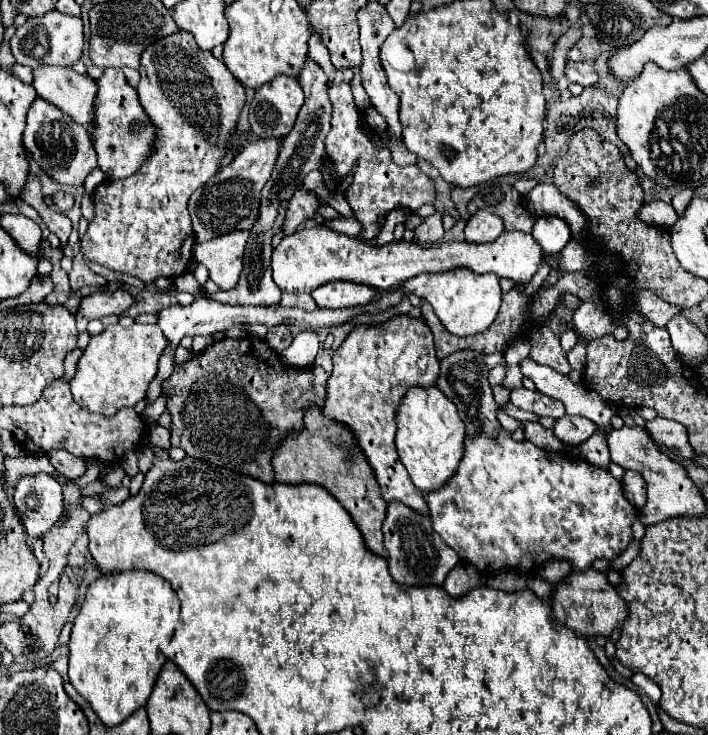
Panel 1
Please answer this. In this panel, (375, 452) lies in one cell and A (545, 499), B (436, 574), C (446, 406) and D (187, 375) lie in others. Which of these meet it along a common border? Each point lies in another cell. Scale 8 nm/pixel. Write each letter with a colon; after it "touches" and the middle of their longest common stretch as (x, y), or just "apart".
A: touches (426, 504)
B: touches (408, 507)
C: touches (395, 437)
D: touches (325, 391)

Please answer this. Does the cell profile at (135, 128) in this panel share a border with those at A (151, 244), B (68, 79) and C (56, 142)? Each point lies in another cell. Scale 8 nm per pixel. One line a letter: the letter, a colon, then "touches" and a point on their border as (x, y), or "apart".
A: touches (156, 139)
B: touches (95, 107)
C: touches (94, 149)

